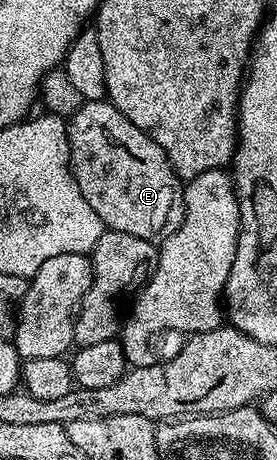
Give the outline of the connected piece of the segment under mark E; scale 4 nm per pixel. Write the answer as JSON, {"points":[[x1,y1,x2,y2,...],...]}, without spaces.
{"points":[[82,100,79,111,68,118,69,126,69,163,73,166,73,177,79,183,79,191,87,203,99,215,105,229,127,231,127,235,139,235,160,243,185,222,185,190,182,178,171,167,163,147,155,143,127,115,119,112,109,100]]}

